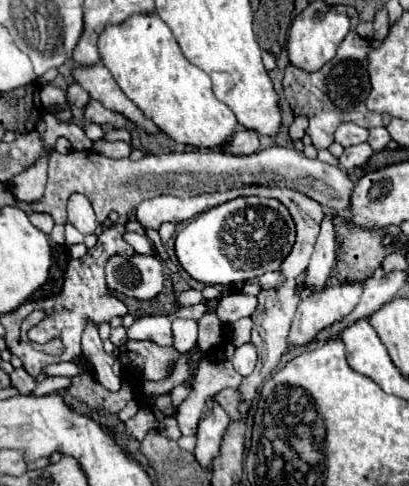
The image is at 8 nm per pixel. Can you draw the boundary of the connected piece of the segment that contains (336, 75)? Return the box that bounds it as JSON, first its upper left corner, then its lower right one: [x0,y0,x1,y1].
[284,32,390,148]

